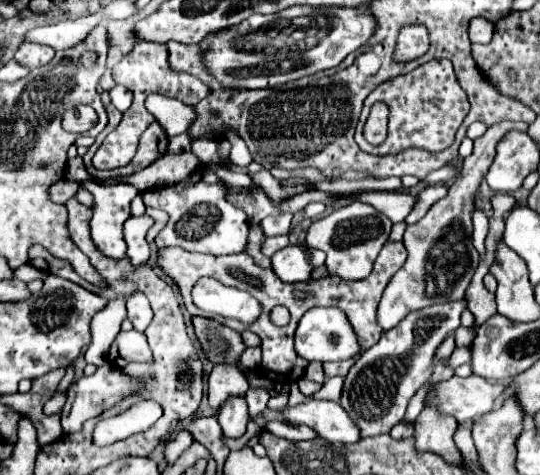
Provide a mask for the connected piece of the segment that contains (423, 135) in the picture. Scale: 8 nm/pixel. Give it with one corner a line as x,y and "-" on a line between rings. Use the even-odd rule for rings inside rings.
447,59
429,61
407,75
391,77
389,81
381,83
379,87
375,88
374,92
370,93
364,101
363,111
361,111
357,129
355,129
355,143
365,153
371,153
371,155
395,155
395,153
401,153
411,147
425,149
425,151
443,151
453,143
455,131
459,129
461,121
469,113
467,95
461,89
461,85
453,73
451,61
447,61
-
379,101
387,103
391,109
389,133
387,133
387,139
383,145
373,147
363,139
363,125
367,121
367,115
369,115
372,105

